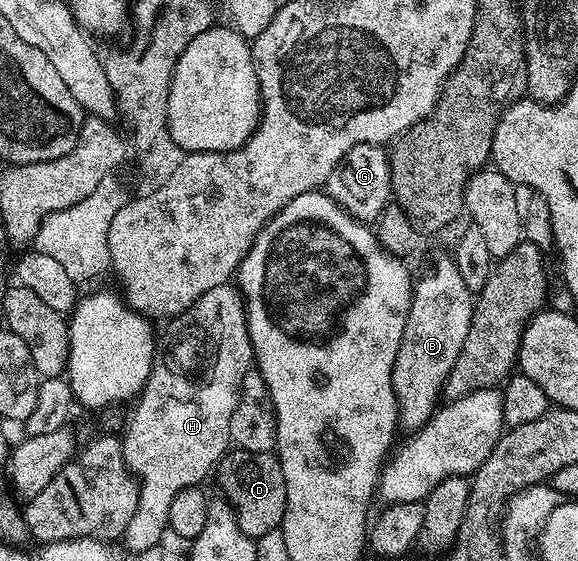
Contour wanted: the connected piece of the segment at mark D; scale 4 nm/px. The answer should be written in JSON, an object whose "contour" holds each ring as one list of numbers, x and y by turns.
{"contour":[[229,450,215,468,215,477,221,483,224,499,233,507,239,530,258,538,268,531,280,529,287,506,287,486,283,478,281,462,273,452,242,452]]}

